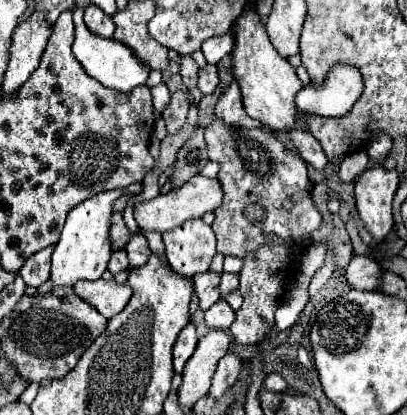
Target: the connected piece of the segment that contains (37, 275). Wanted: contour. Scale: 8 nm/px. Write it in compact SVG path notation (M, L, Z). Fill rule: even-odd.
M54 246L44 248L44 250L32 254L32 256L24 262L24 266L20 268L18 274L24 278L26 286L34 286L34 288L38 288L40 284L44 284L44 282L48 280L48 274L50 274L50 266L48 266L48 262L50 262L52 250L54 250Z

